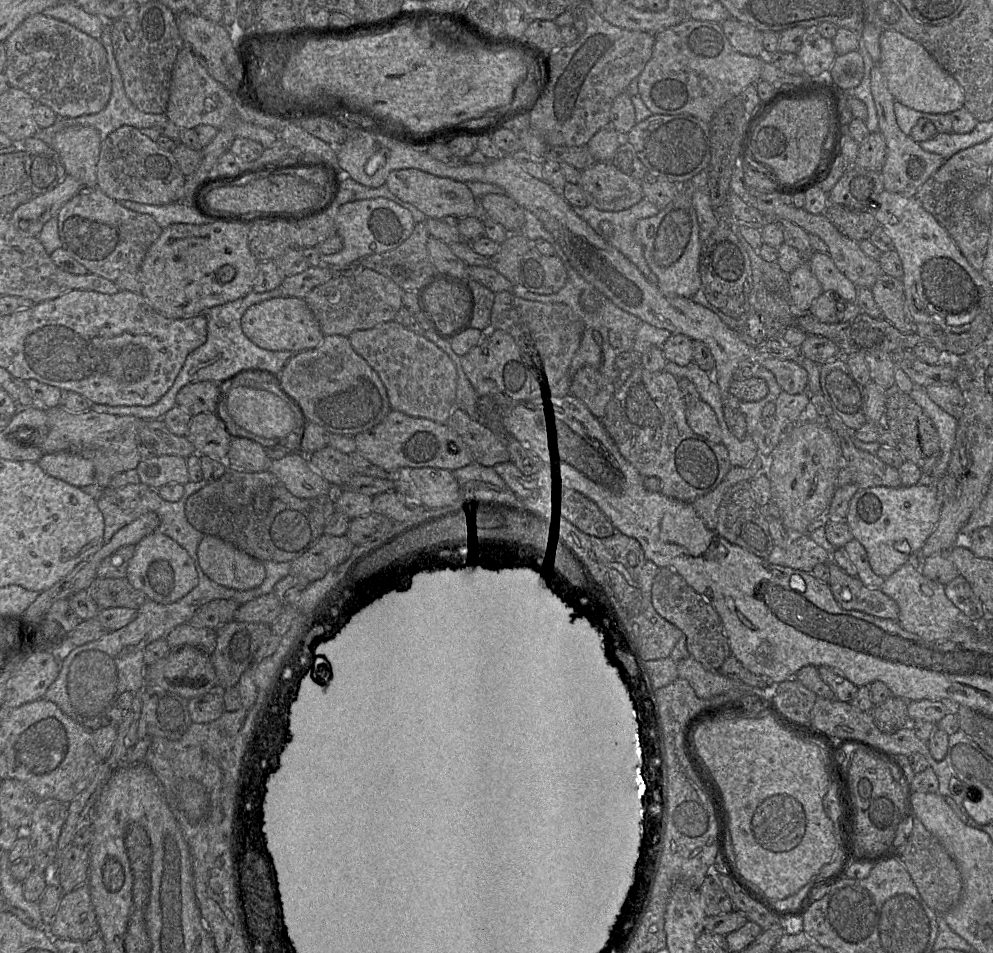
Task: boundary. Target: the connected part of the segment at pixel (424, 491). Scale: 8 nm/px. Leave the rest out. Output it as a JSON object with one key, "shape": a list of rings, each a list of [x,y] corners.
{"shape":[[[404,467],[389,474],[395,483],[395,491],[425,509],[451,505],[459,497],[458,482],[448,469]]]}

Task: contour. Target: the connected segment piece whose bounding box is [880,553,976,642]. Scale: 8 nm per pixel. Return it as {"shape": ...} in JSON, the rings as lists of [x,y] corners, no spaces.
{"shape":[[[919,553],[891,576],[885,578],[880,590],[892,598],[899,607],[898,622],[908,632],[930,641],[947,640],[958,628],[976,624],[964,615],[946,596],[945,585],[926,578],[921,573]]]}

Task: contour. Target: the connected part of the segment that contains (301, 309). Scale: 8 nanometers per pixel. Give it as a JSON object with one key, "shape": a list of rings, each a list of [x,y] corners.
{"shape":[[[296,297],[272,298],[250,306],[241,317],[241,328],[255,345],[272,351],[297,353],[316,348],[324,338],[305,299]]]}

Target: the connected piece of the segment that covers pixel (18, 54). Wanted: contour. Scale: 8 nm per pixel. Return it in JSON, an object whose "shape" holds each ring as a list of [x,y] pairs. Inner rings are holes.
{"shape":[[[43,13],[26,18],[4,41],[6,75],[10,87],[30,94],[37,103],[50,107],[59,118],[75,118],[100,112],[107,105],[112,89],[106,50],[101,42],[74,26]]]}

